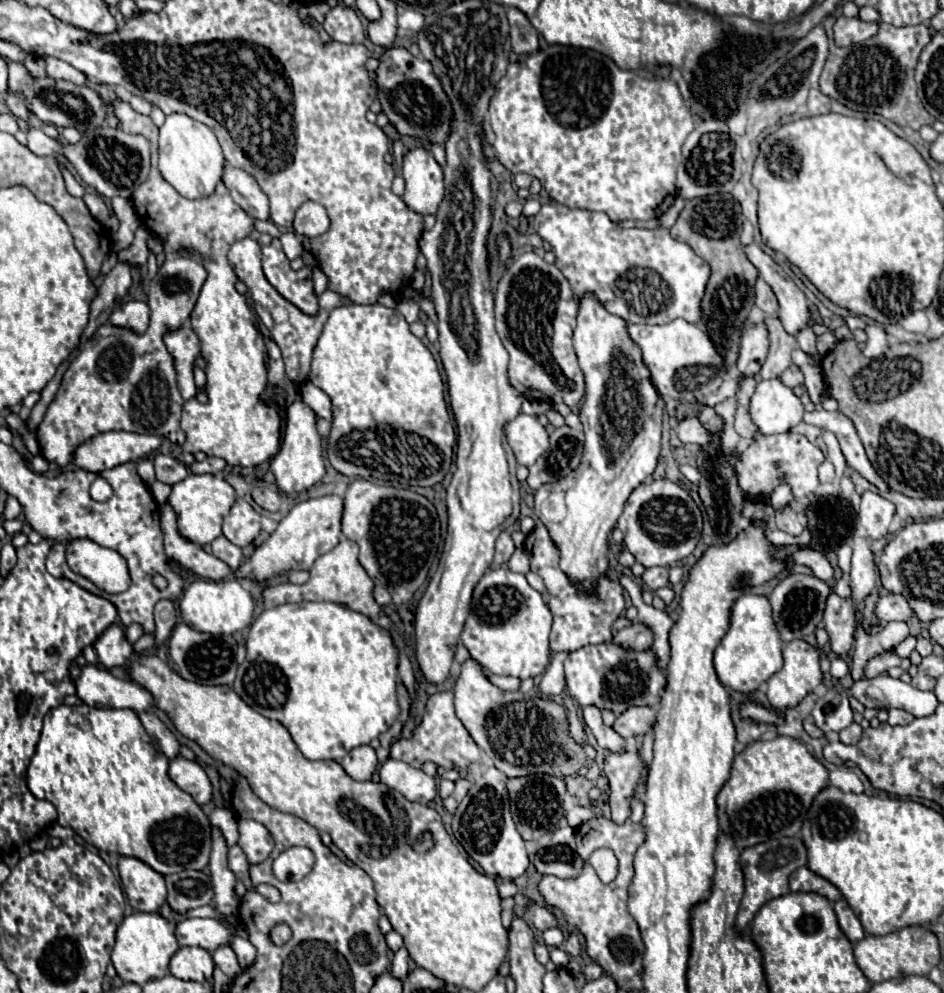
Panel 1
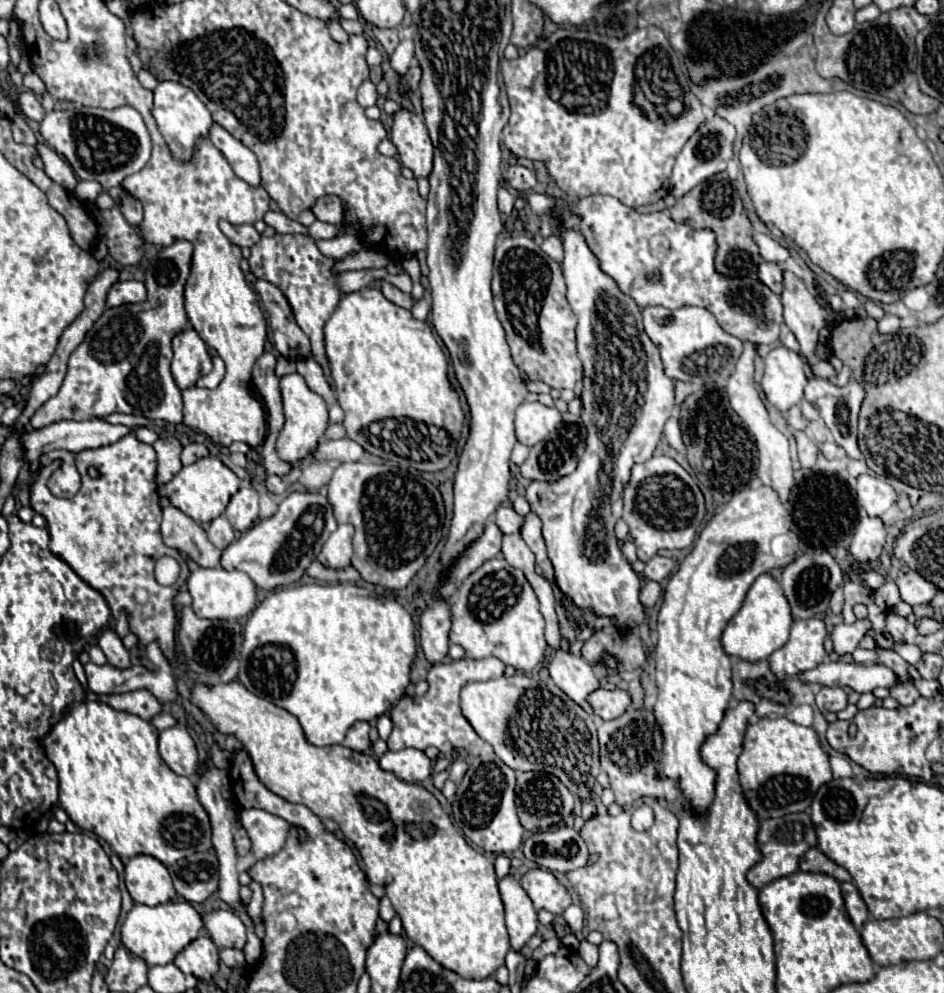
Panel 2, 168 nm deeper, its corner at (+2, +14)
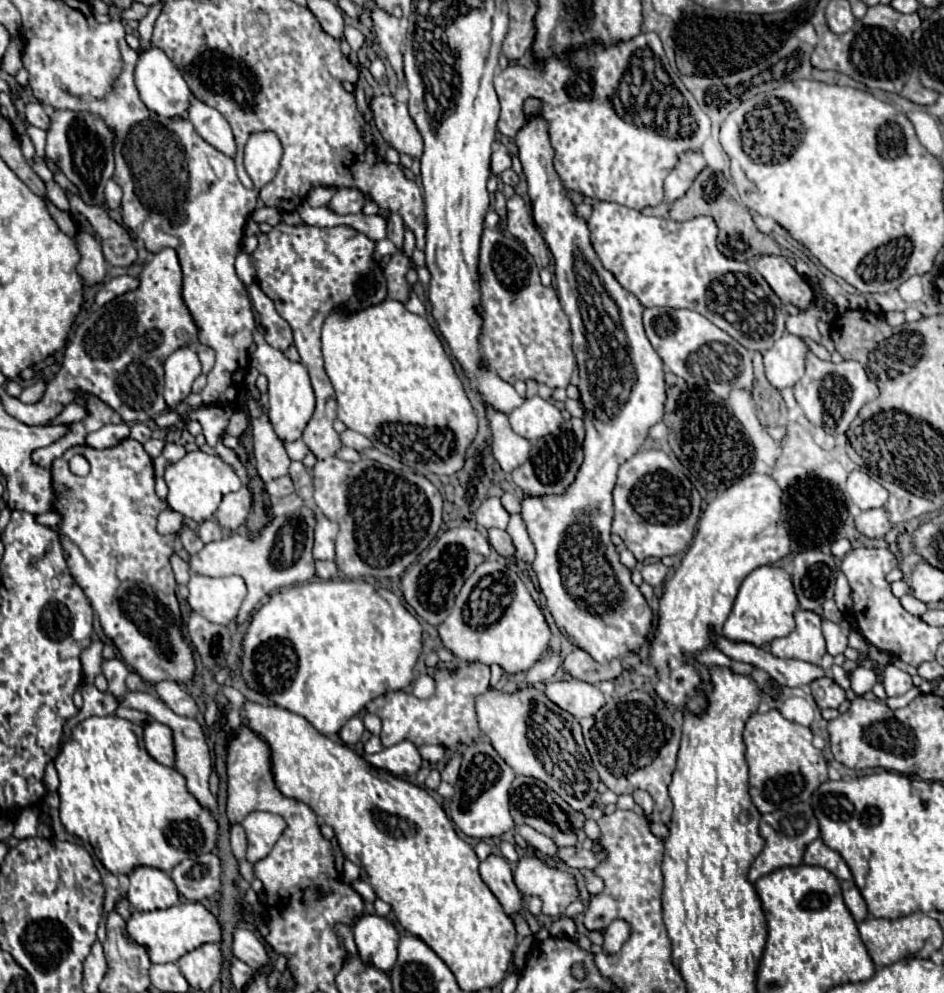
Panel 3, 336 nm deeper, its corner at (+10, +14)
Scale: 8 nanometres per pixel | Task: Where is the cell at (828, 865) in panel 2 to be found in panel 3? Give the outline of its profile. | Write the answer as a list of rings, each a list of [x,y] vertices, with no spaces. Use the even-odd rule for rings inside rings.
[[[820,838],[814,840],[808,848],[806,848],[806,854],[804,854],[804,862],[810,864],[810,866],[822,866],[826,870],[830,870],[838,880],[850,880],[852,874],[850,874],[850,868],[848,864],[844,862],[844,858],[828,848]]]

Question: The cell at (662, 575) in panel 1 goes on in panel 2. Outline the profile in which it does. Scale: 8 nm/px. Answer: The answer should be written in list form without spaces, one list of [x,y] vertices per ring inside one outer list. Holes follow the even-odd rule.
[[[654,556],[650,558],[650,562],[646,562],[644,568],[644,578],[654,580],[654,582],[662,582],[666,576],[670,576],[670,572],[674,570],[674,560],[672,558],[664,558],[664,556]]]

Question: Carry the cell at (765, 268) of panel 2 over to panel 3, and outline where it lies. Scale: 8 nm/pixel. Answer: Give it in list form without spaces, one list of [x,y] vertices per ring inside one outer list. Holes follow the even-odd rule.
[[[764,254],[756,260],[756,270],[766,278],[782,302],[790,302],[800,310],[814,302],[814,290],[810,288],[808,280],[800,276],[784,256]]]

